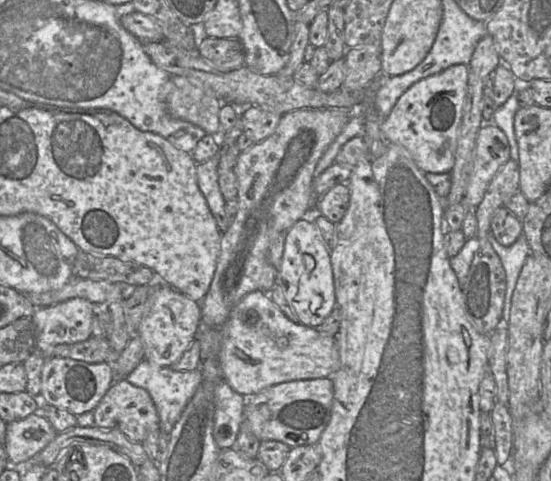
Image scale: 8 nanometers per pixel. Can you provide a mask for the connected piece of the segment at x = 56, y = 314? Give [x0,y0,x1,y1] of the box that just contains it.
[32,298,93,354]

